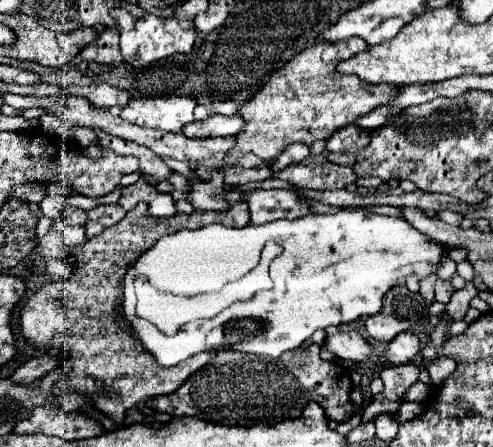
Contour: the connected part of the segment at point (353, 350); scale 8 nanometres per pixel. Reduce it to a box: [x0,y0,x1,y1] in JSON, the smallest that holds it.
[321,330,371,364]

